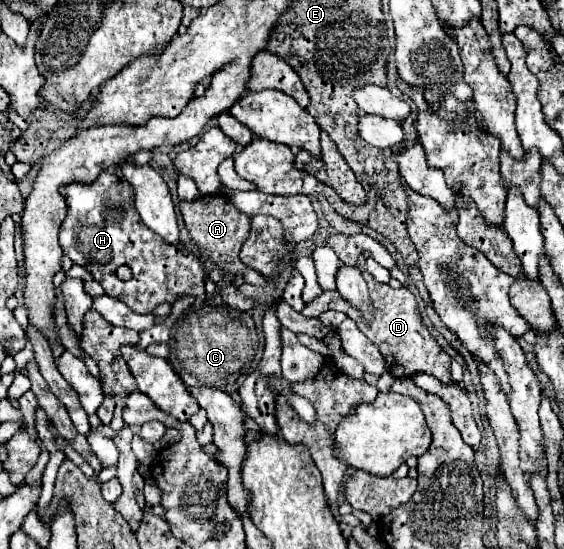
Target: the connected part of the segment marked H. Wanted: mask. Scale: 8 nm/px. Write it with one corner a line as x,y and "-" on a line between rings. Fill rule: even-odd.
104,170
94,182
68,184
62,186
60,192
68,206
68,216
60,226
60,246
74,264
84,266
94,276
94,280
104,286
108,296
122,300
136,314
150,314
158,304
162,302
172,304
182,294
194,294
196,298
204,298
204,278
206,278
204,262
196,254
192,254
184,244
168,244
158,234
148,230
148,226
142,224
134,208
134,190
118,172
-
120,266
128,266
132,270
130,280
120,280
116,276
116,270

